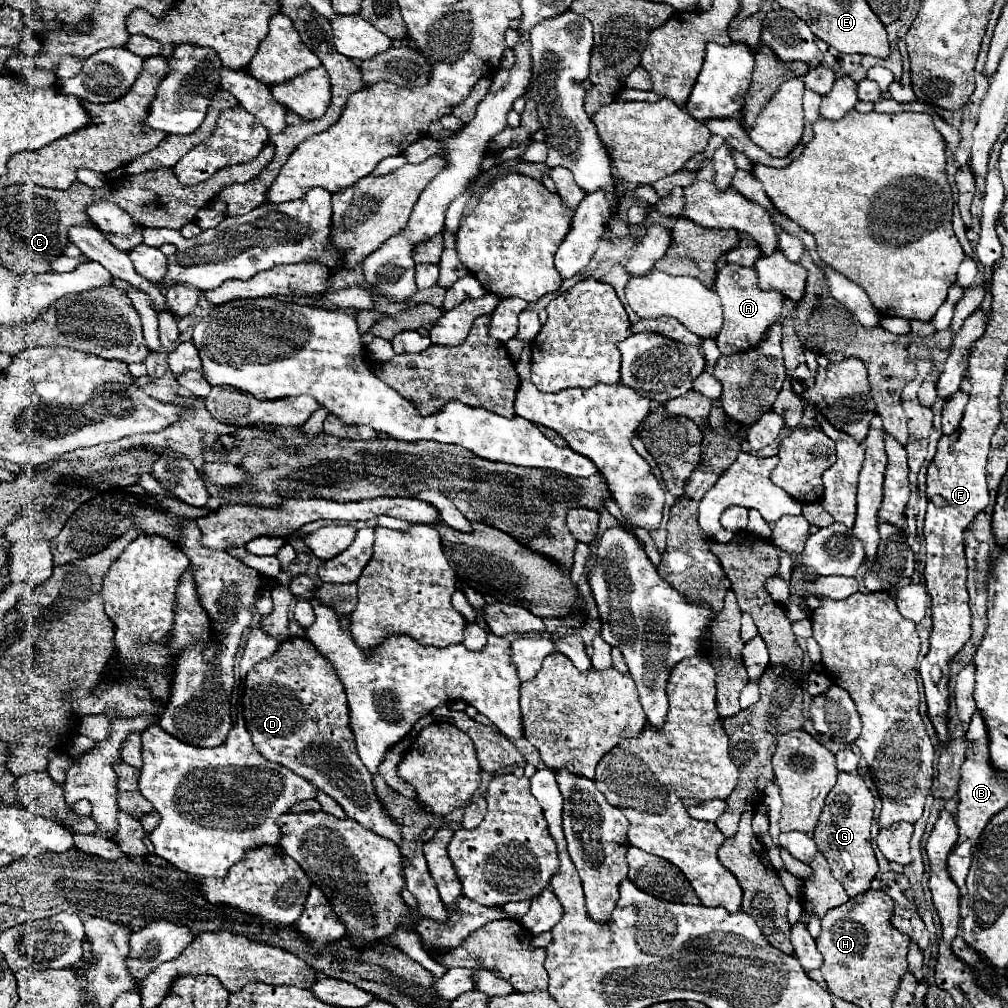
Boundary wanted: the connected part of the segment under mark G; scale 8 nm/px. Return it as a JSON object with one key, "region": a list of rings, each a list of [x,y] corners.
{"region":[[[839,773],[839,779],[831,793],[827,795],[823,813],[815,827],[817,849],[829,861],[831,873],[837,881],[845,885],[849,897],[865,893],[871,885],[871,879],[877,873],[877,857],[871,847],[871,821],[873,821],[875,797],[865,785],[859,773]]]}

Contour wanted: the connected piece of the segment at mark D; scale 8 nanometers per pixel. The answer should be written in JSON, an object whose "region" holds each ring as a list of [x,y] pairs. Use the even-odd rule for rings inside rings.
{"region":[[[289,637],[271,657],[259,661],[245,679],[243,717],[255,749],[273,763],[307,775],[317,789],[333,797],[347,817],[373,833],[401,843],[401,829],[375,797],[371,773],[357,755],[349,727],[349,707],[343,683],[327,659],[305,637]]]}

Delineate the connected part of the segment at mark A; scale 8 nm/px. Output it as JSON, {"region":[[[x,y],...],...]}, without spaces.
{"region":[[[727,263],[717,271],[713,291],[721,297],[725,323],[719,335],[715,337],[717,347],[723,355],[737,355],[757,347],[773,323],[783,319],[783,295],[777,291],[761,291],[757,287],[757,273],[751,267],[741,267]]]}

